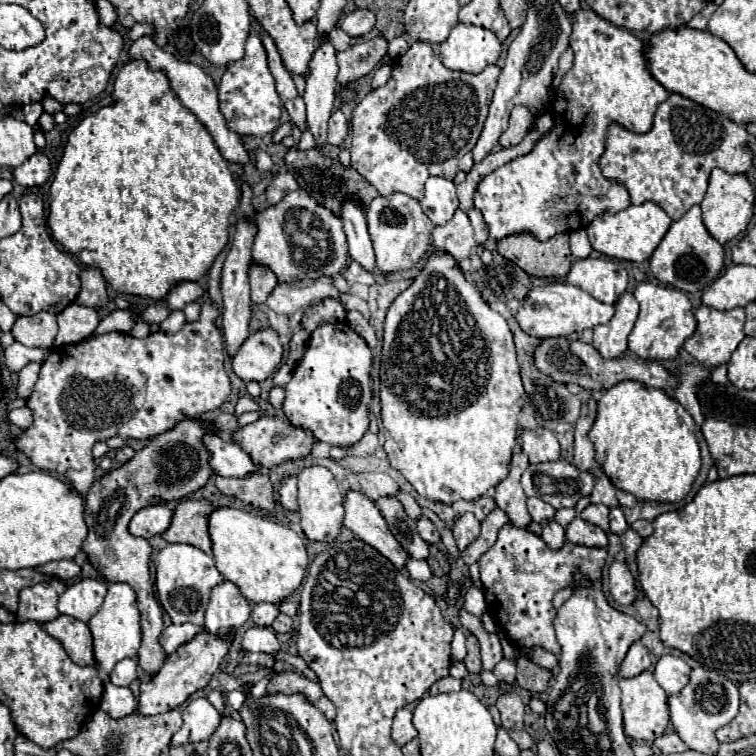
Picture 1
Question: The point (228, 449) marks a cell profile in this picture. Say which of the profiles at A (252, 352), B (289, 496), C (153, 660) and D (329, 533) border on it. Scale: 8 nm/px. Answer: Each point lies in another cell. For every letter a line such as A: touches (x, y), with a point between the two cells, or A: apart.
A: apart
B: apart
C: touches (209, 450)
D: apart

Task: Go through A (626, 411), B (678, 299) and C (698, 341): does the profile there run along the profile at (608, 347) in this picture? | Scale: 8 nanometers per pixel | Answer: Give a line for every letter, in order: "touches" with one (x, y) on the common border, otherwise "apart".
A: apart
B: touches (635, 320)
C: apart

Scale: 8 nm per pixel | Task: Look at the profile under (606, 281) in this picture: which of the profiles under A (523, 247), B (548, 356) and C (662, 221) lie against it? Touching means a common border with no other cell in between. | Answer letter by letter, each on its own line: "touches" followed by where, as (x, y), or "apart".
A: touches (568, 270)
B: apart
C: touches (610, 257)

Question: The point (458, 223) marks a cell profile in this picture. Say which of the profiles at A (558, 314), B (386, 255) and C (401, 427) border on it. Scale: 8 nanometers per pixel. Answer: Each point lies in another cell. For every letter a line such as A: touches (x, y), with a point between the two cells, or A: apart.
A: apart
B: touches (430, 238)
C: touches (447, 253)

